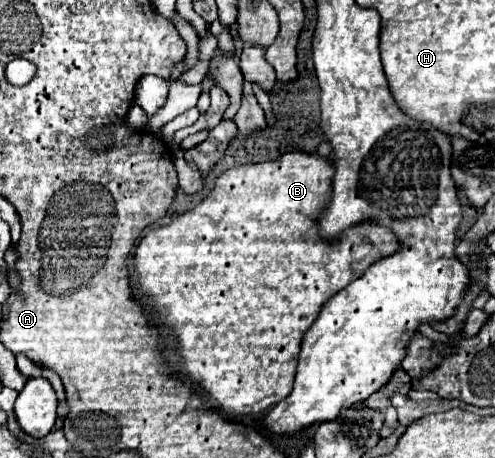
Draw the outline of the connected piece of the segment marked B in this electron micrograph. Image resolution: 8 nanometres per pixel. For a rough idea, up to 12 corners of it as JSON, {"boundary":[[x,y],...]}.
{"boundary":[[334,165],[232,167],[140,289],[230,417],[290,395],[322,305],[400,249],[320,237]]}

